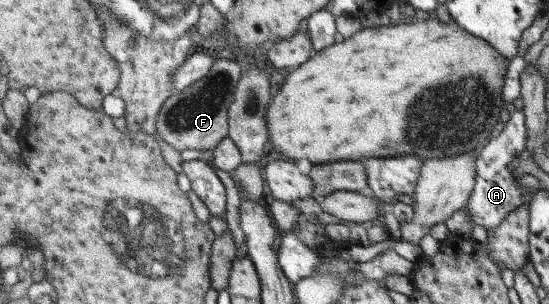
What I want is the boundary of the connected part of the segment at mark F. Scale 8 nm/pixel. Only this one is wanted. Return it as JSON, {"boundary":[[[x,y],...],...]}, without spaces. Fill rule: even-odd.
{"boundary":[[[216,58],[207,78],[202,78],[190,88],[173,94],[162,107],[157,118],[157,133],[176,151],[196,150],[212,151],[224,138],[229,137],[228,110],[234,100],[235,86],[244,78],[245,73],[240,64]]]}

